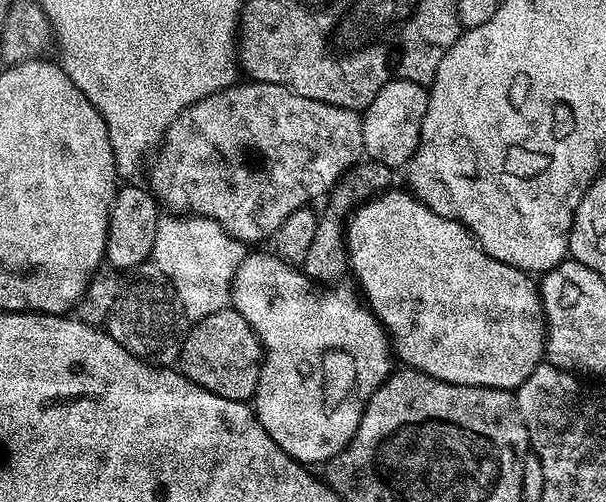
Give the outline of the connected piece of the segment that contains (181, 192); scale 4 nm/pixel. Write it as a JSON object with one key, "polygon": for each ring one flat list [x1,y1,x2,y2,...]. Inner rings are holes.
{"polygon":[[242,80,230,86,227,90,216,92,199,102,193,102,187,110,178,114,178,118,172,120,172,124,166,130,166,135,162,137,161,146,158,147,152,161,149,163,148,174,150,170,150,182,148,181,148,186,154,197,158,199,159,203,167,211,185,212,190,216,199,214,203,218,216,220,233,238,238,238,244,244,262,242,265,238,266,241,273,239,284,220,296,209,305,207,310,202,309,198,320,197,319,199,321,199,323,196,329,195,338,179,363,157,363,144,362,115,359,111,340,108,336,104,324,104,320,100,308,100,308,96,300,96,280,84],[245,150,251,150,254,154,262,154,262,166,258,166,253,170,246,163,245,156,242,155]]}

